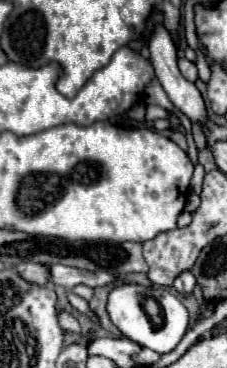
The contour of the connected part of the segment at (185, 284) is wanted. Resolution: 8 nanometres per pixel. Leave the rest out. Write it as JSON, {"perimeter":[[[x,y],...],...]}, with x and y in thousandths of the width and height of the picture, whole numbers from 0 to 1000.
{"perimeter":[[[806,739],[797,750],[780,750],[780,761],[762,766],[762,783],[797,799],[797,804],[841,804],[850,783],[859,783],[859,750],[841,739]]]}

